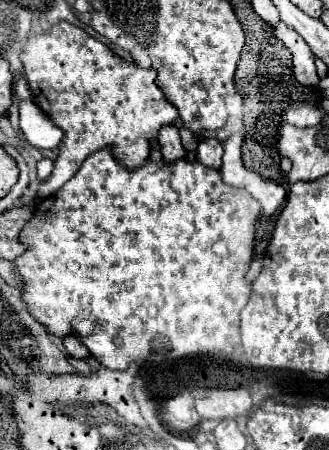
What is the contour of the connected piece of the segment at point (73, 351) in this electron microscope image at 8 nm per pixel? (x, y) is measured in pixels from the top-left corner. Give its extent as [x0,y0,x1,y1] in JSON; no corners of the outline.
[64,335,90,359]

